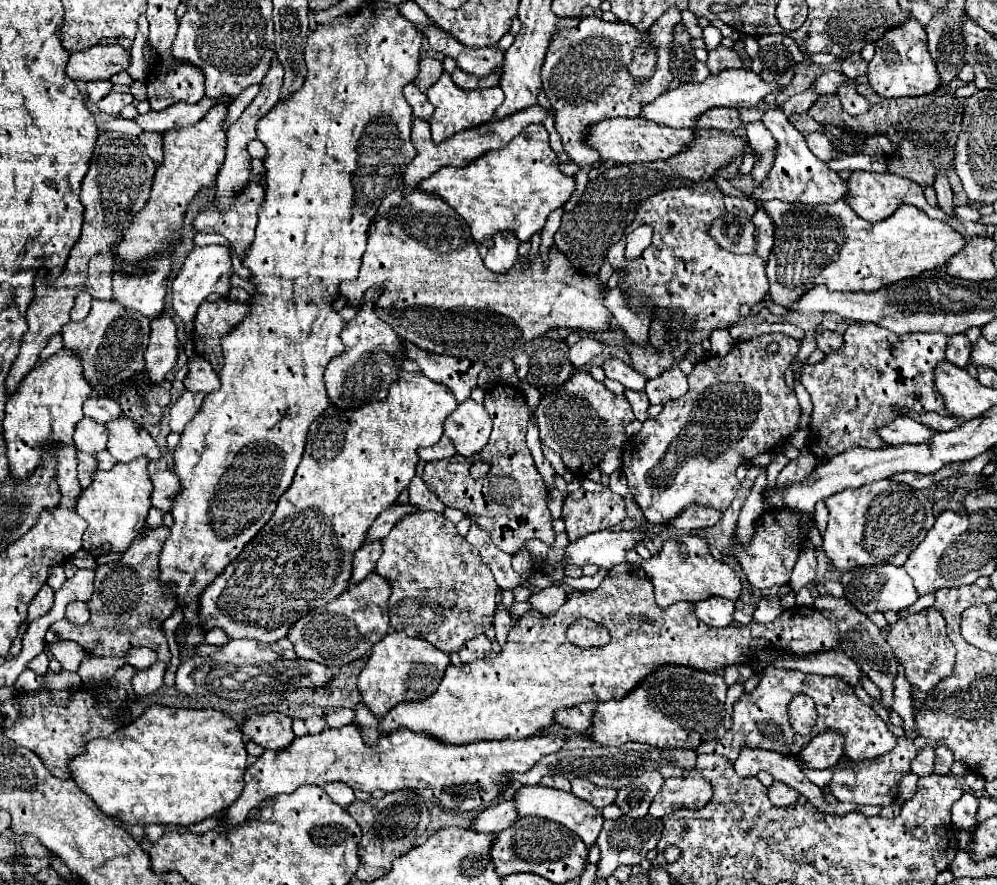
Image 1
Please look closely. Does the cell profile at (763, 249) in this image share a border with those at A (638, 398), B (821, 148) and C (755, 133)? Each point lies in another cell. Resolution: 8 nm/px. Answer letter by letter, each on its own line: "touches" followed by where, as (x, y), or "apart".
A: apart
B: apart
C: apart

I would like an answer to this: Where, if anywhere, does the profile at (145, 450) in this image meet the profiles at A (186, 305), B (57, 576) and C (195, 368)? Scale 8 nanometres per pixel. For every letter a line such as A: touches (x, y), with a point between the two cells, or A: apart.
A: apart
B: apart
C: apart

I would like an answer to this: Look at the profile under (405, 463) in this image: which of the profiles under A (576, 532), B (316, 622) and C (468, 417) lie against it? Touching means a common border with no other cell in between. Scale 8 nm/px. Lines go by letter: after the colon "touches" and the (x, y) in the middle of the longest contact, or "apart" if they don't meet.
A: apart
B: touches (316, 608)
C: touches (446, 417)

